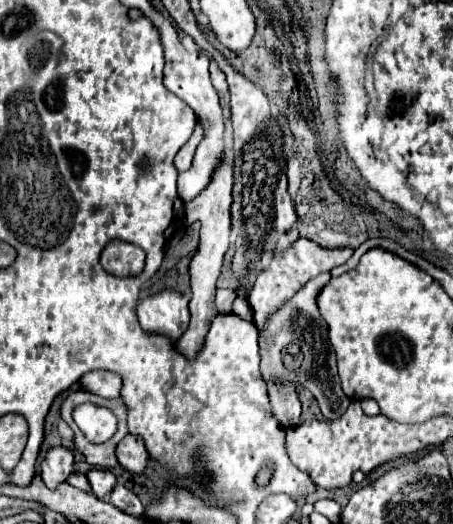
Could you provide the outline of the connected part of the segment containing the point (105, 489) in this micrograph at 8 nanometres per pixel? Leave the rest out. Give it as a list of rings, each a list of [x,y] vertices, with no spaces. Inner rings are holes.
[[[94,467],[86,473],[86,477],[88,477],[88,483],[90,483],[90,487],[98,499],[104,499],[112,491],[112,487],[116,485],[116,477],[108,469],[96,469]]]

